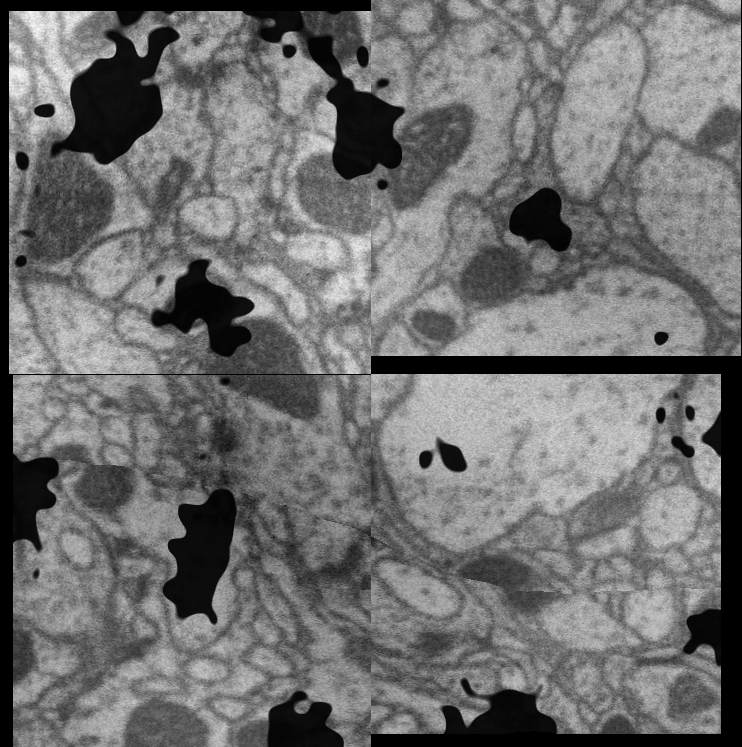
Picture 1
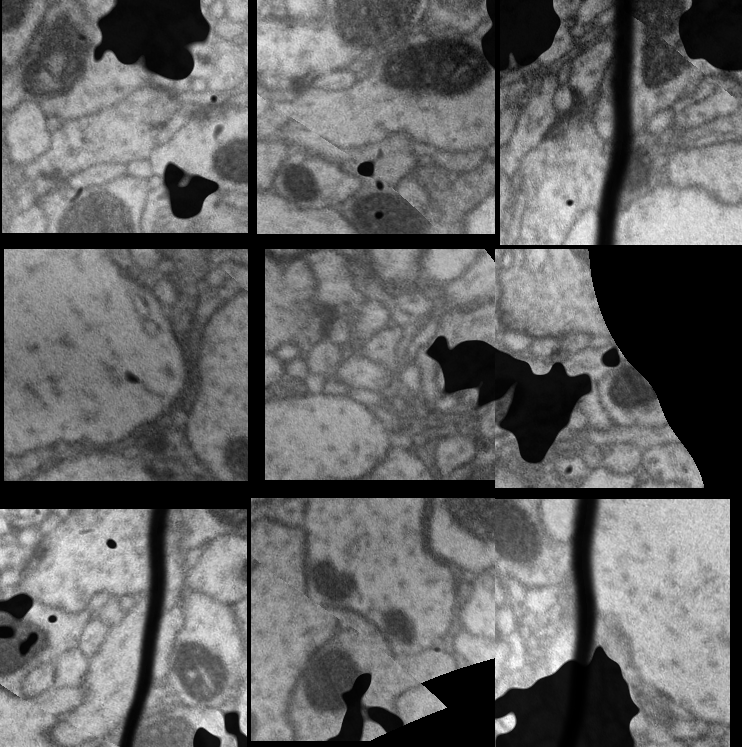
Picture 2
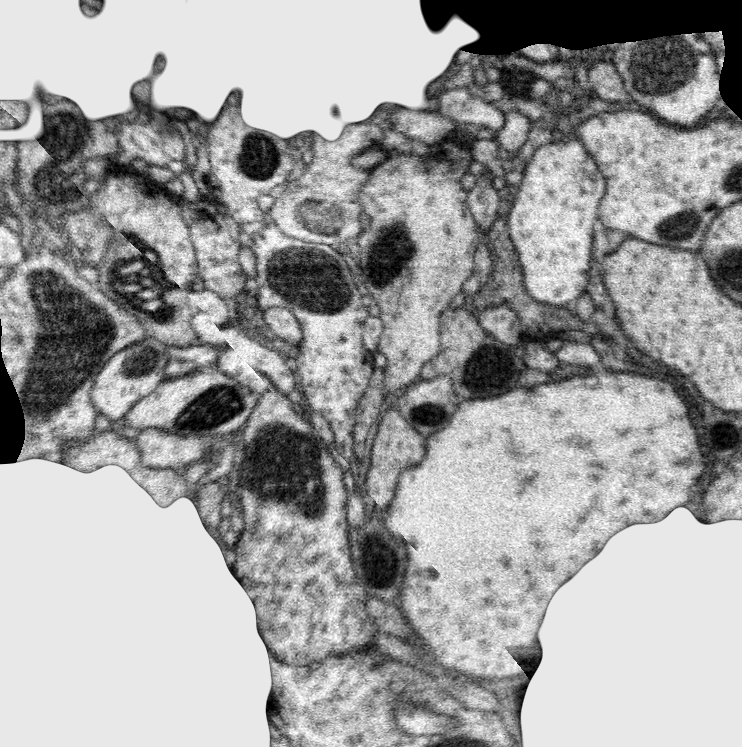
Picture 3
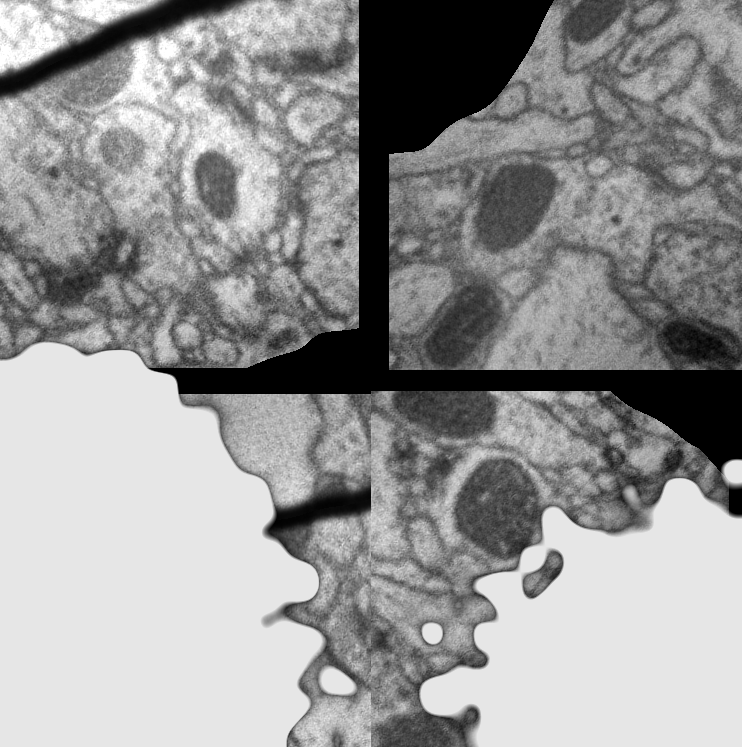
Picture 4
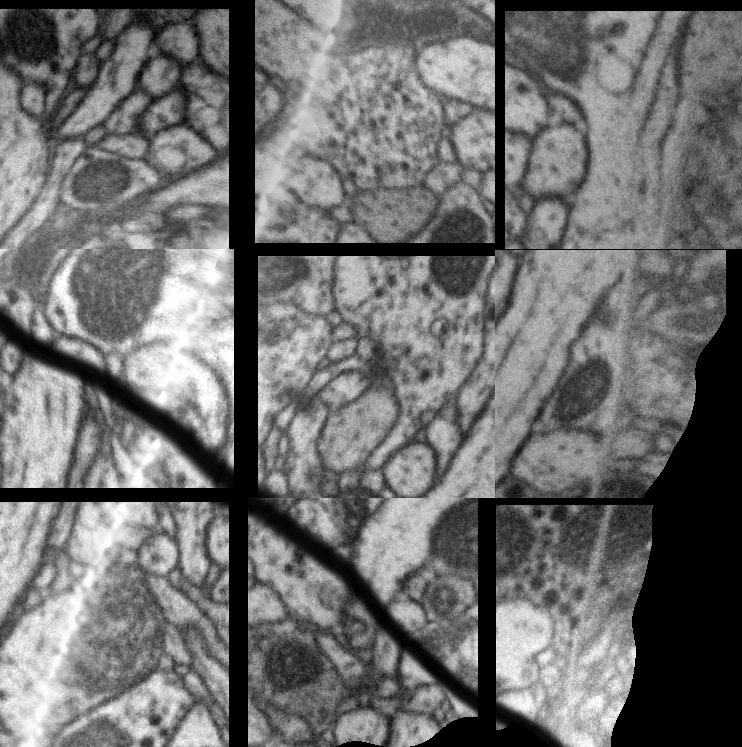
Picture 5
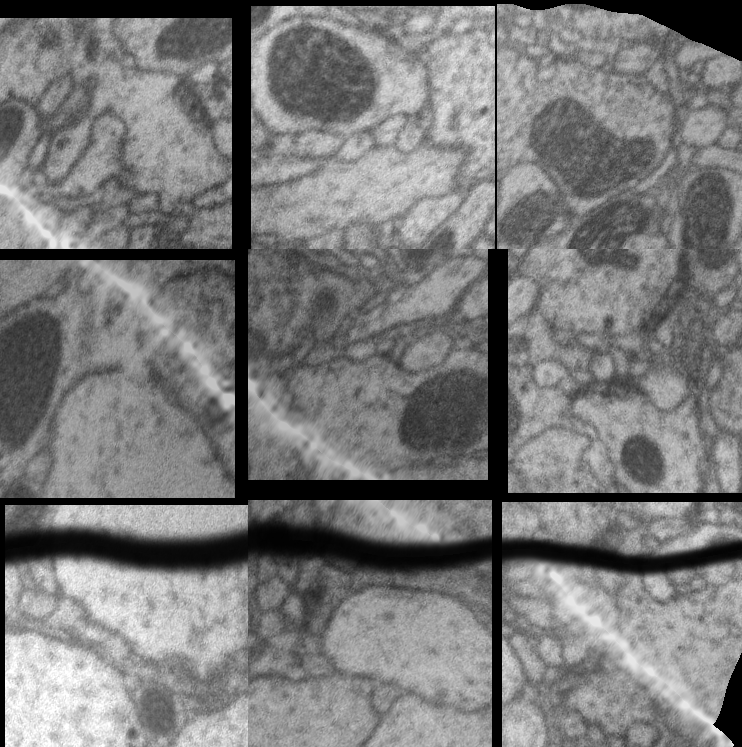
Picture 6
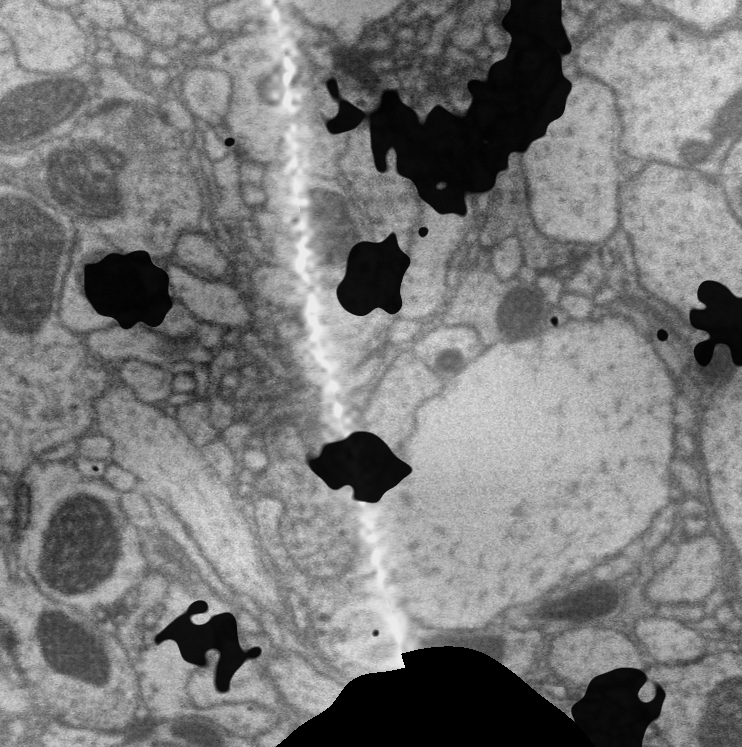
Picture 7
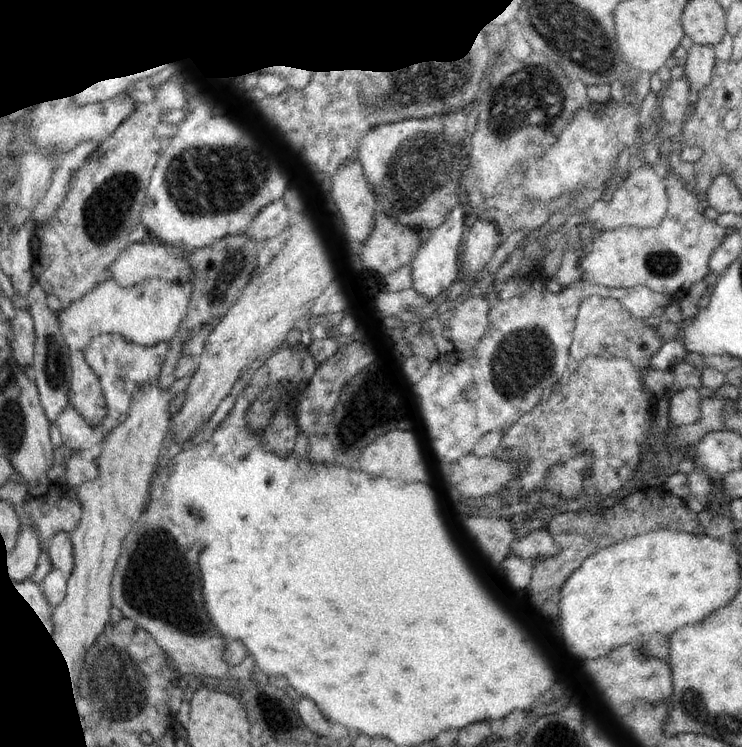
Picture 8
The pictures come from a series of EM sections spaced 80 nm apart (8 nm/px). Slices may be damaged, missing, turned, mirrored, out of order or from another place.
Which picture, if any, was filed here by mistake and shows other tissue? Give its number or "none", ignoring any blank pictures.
5

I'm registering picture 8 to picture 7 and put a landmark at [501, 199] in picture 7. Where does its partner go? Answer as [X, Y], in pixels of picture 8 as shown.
[604, 525]

